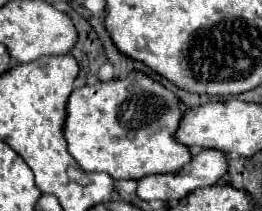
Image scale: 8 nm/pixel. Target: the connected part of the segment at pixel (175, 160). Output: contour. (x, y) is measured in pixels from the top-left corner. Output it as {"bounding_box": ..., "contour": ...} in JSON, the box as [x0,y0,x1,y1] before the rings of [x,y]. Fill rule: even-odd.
{"bounding_box":[64,70,192,180],"contour":[[[134,70],[124,80],[76,88],[68,100],[68,128],[64,128],[64,134],[68,150],[84,172],[106,172],[114,180],[140,180],[148,174],[176,172],[192,160],[190,148],[176,140],[182,118],[182,100],[158,80]]]}

